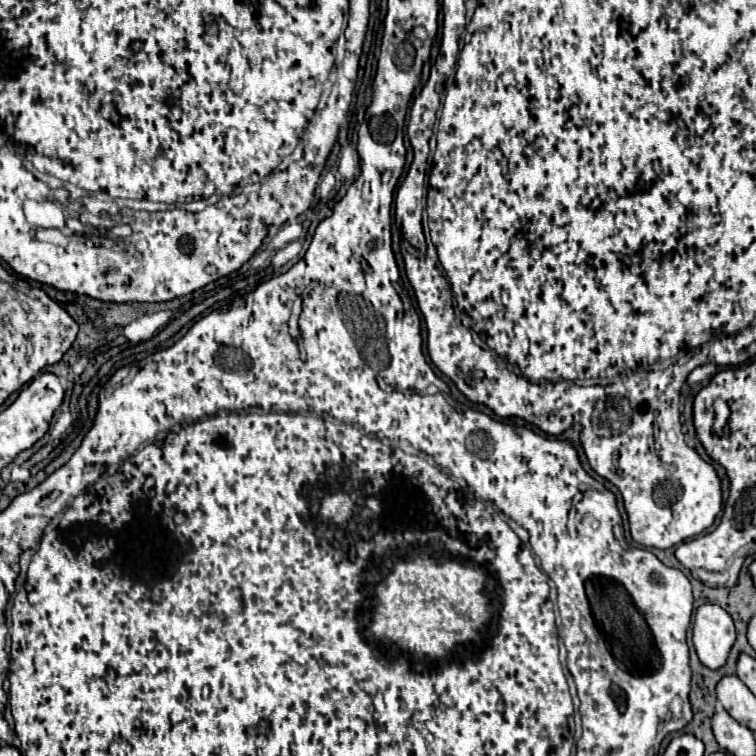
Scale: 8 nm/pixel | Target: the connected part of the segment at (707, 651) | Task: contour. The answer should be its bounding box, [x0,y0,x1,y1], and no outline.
[694,605,736,669]

